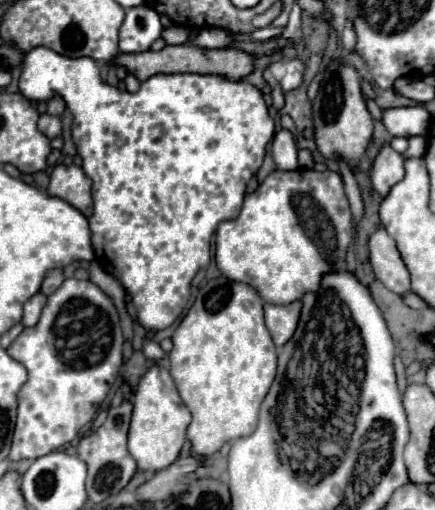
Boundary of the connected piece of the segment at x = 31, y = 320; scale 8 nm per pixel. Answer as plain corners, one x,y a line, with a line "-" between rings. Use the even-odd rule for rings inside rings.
38,292
38,294
34,294
30,300
26,300
26,304
24,304
24,316
22,316
22,324
24,324
24,326
34,326
34,324
38,322
40,312
42,312
46,300
48,300
48,298
46,298
42,292

